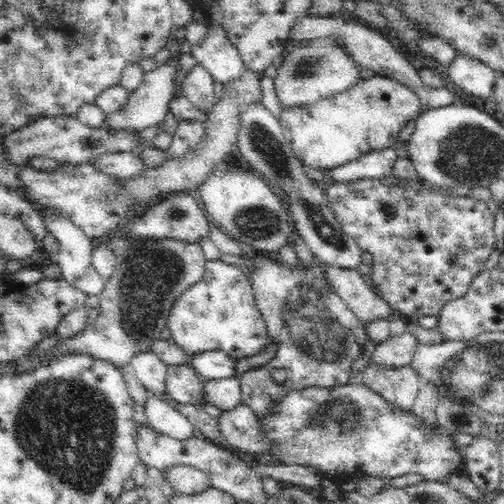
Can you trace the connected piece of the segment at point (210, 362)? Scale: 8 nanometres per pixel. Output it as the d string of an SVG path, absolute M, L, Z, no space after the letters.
M219 350L193 354L188 364L201 376L203 381L236 376L236 359Z

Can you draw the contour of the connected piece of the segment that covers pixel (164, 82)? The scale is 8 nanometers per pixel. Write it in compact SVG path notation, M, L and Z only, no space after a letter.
M178 58L167 60L166 63L159 63L156 69L145 72L140 86L129 93L128 100L124 104L122 112L114 112L106 116L106 122L102 128L116 132L139 132L143 129L156 126L164 121L169 110L169 102L172 100L175 72L177 71Z

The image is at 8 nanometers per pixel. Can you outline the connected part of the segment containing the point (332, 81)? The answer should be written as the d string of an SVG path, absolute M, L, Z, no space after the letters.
M315 39L296 44L292 52L283 56L277 76L273 78L278 102L283 109L304 107L321 98L341 93L363 79L358 67L352 57L332 39Z

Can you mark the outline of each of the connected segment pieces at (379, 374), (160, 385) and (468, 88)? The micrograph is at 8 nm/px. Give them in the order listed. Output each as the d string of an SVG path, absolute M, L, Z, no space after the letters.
M370 362L362 371L364 386L380 394L386 402L403 411L410 411L419 391L420 378L410 366L382 368Z
M151 350L142 351L132 355L129 363L146 390L161 396L166 395L167 364L164 364L159 356Z
M459 53L455 62L448 66L448 74L452 82L455 82L456 86L462 88L464 92L491 100L497 74L481 61Z

